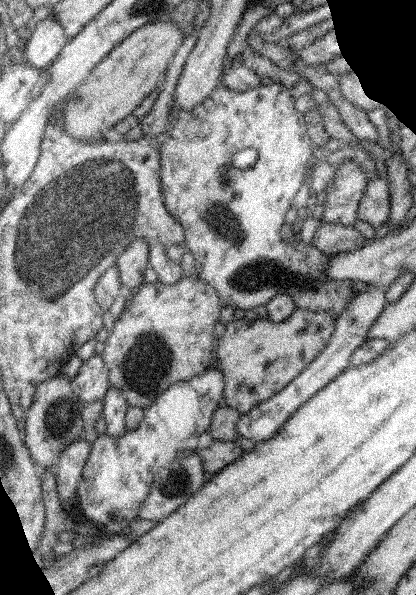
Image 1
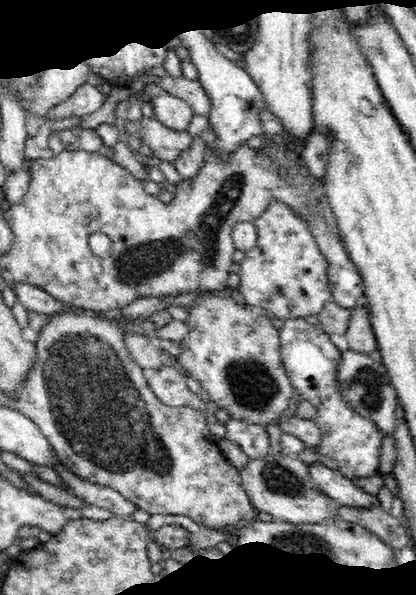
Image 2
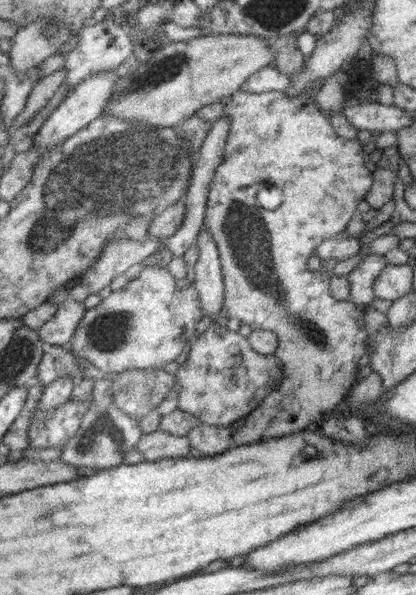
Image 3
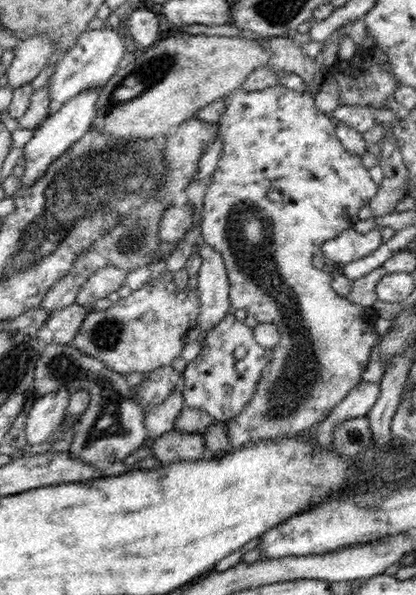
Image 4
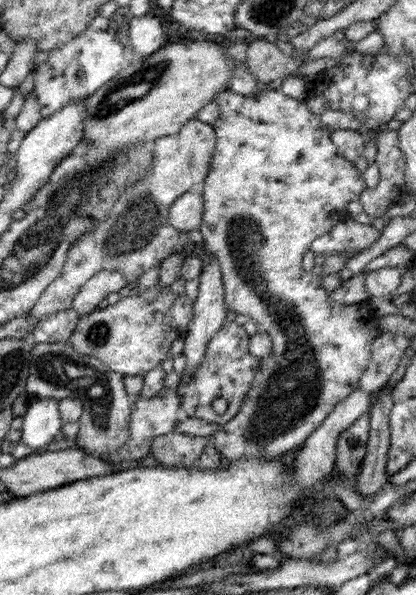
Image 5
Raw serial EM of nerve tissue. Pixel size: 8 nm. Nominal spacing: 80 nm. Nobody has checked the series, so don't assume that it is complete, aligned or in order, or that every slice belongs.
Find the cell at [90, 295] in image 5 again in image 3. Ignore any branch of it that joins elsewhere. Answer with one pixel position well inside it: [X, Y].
[116, 260]

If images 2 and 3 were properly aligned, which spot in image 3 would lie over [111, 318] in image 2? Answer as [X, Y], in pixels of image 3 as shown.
[198, 199]

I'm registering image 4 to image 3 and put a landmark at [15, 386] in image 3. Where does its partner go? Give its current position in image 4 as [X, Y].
[16, 387]

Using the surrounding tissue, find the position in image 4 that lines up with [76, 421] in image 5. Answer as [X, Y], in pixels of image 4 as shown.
[79, 422]

